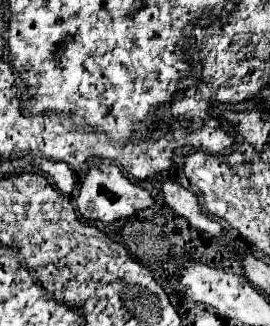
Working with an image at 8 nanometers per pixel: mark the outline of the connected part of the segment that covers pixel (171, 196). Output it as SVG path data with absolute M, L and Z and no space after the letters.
M167 180L167 182L163 184L163 198L165 198L167 206L169 206L177 216L187 218L187 220L191 222L191 226L199 228L201 232L207 232L209 236L221 236L221 226L219 226L219 222L215 222L215 220L211 220L209 216L203 214L197 196L195 196L191 190L187 190L185 186Z

